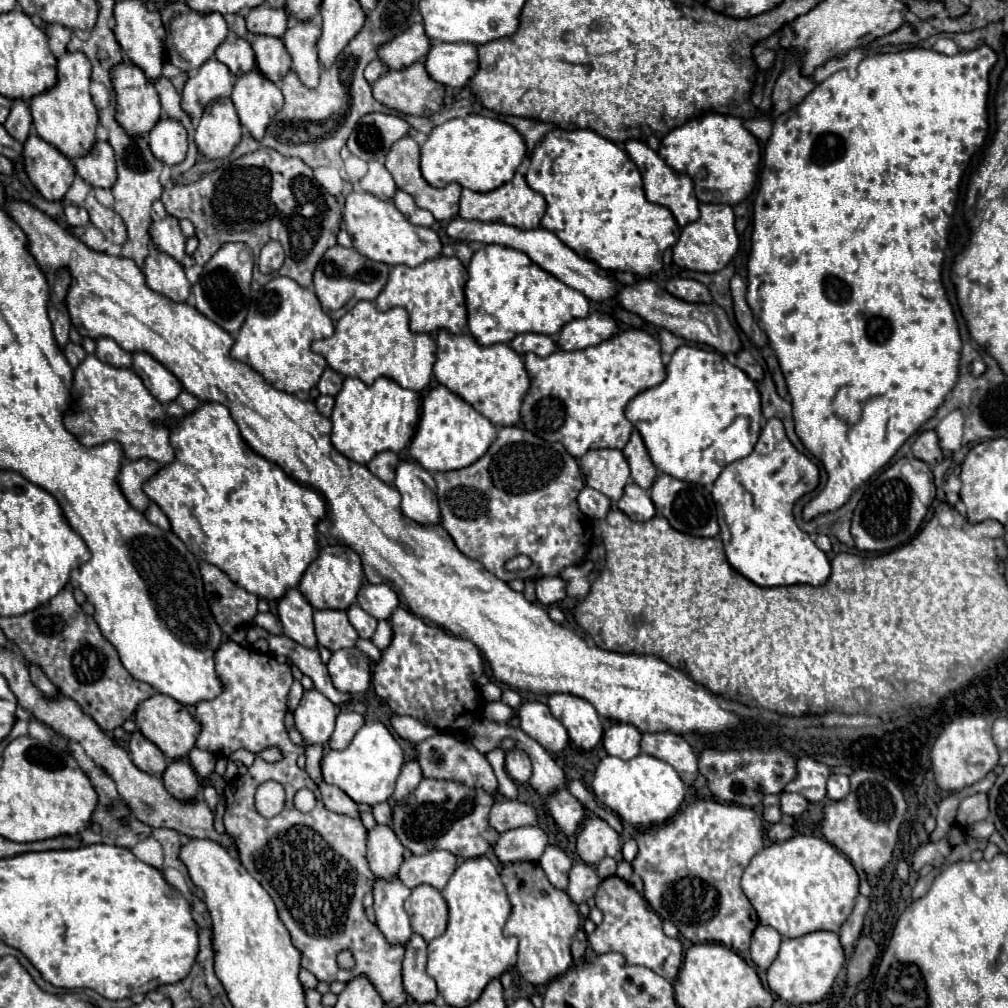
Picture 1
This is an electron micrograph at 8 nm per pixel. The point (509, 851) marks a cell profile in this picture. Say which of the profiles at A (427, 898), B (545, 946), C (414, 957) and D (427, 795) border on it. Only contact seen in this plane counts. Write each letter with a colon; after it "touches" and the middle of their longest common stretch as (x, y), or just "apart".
A: apart
B: touches (520, 861)
C: apart
D: touches (495, 840)

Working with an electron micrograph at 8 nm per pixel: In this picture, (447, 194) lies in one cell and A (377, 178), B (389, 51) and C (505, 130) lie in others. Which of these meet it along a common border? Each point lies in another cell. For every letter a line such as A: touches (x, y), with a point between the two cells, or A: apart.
A: touches (391, 176)
B: apart
C: touches (430, 183)

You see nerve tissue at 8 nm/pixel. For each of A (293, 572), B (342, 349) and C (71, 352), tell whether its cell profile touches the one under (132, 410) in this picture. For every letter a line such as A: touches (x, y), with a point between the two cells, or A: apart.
A: touches (171, 445)
B: apart
C: touches (81, 362)

